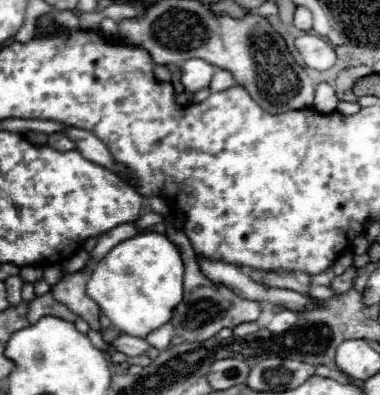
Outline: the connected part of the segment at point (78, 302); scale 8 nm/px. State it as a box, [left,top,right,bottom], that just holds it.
[51,265,99,329]

